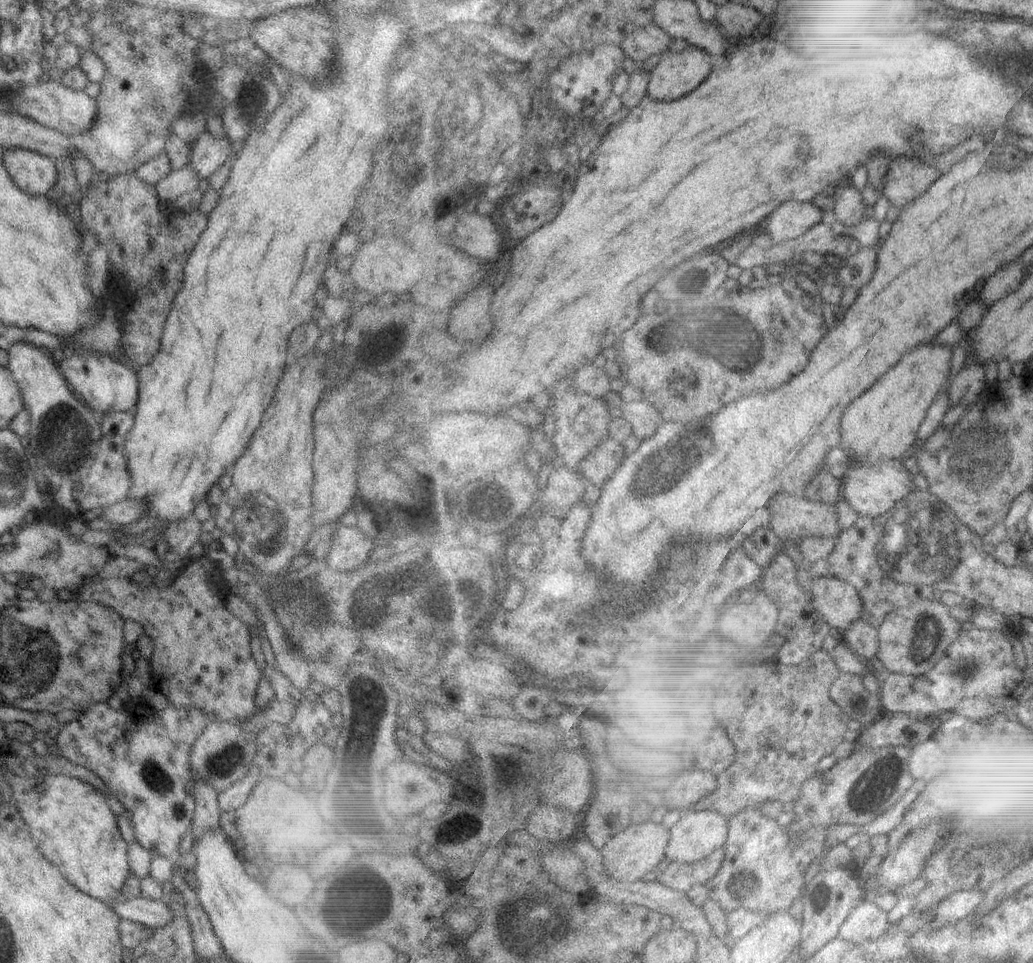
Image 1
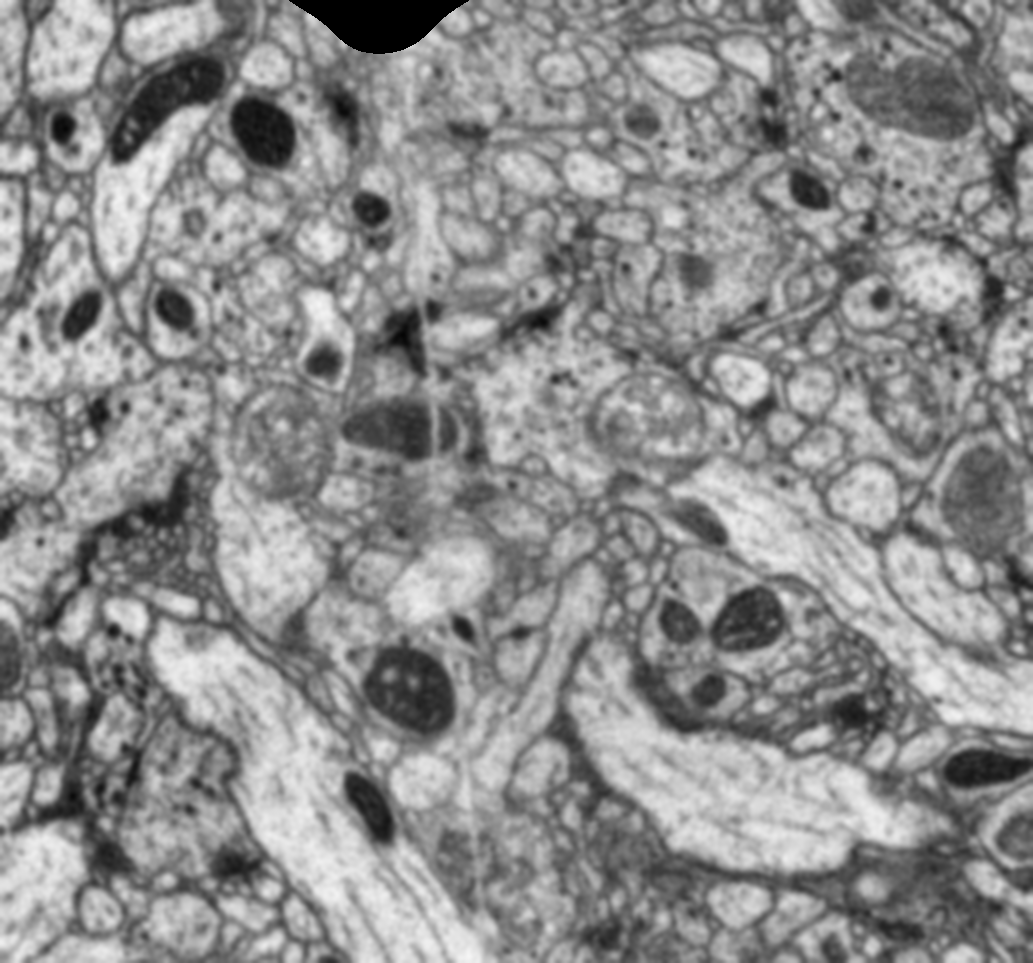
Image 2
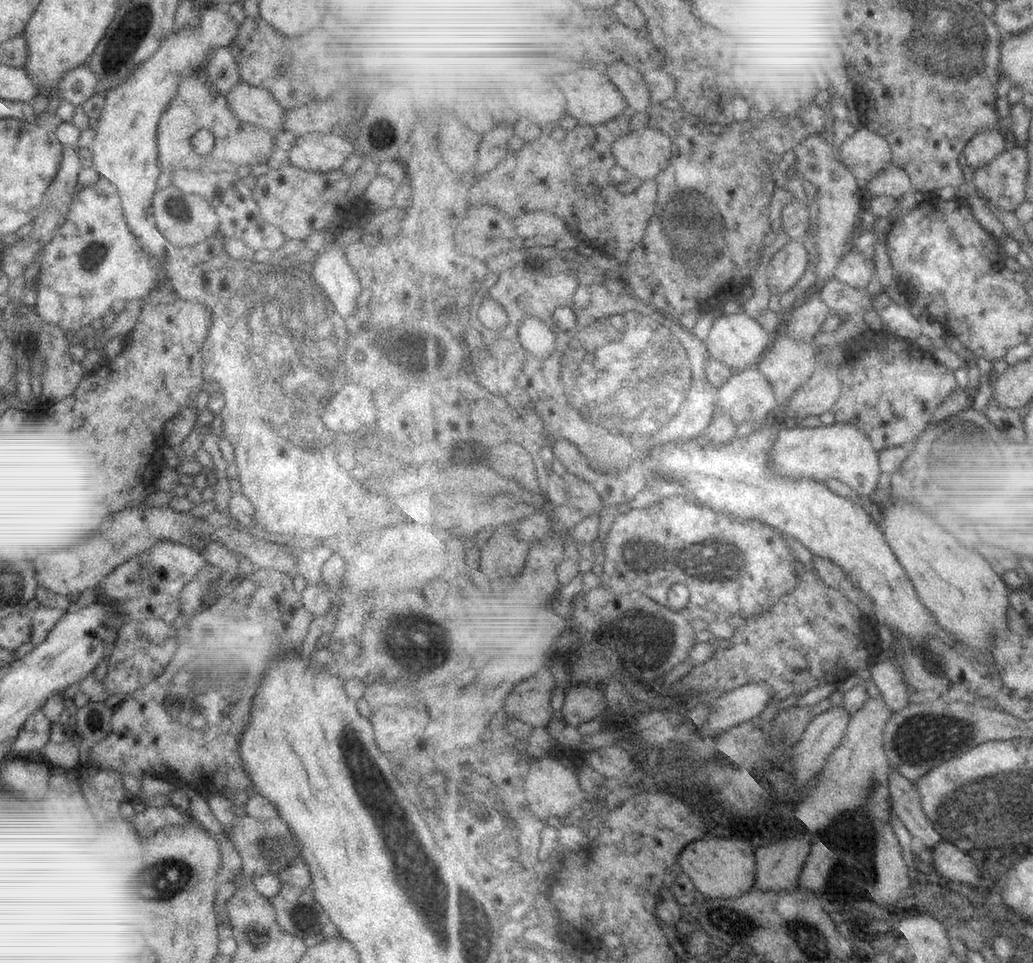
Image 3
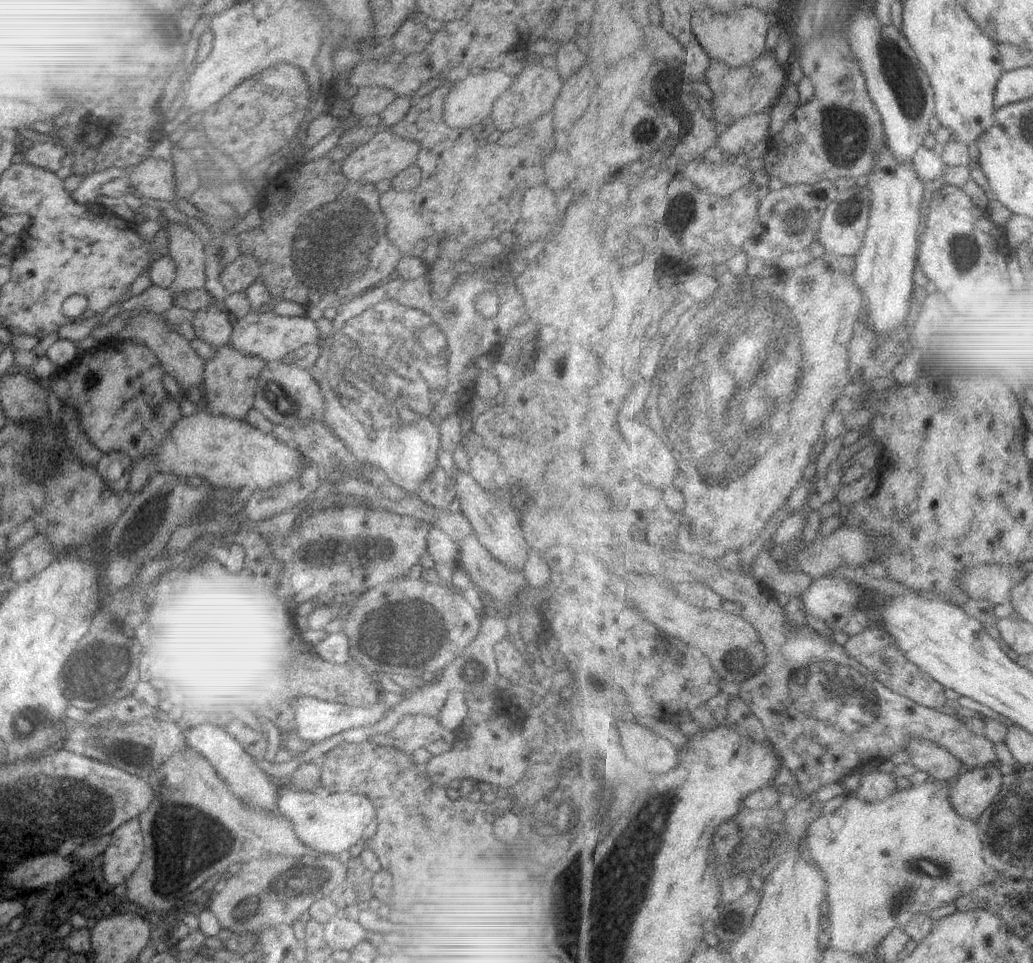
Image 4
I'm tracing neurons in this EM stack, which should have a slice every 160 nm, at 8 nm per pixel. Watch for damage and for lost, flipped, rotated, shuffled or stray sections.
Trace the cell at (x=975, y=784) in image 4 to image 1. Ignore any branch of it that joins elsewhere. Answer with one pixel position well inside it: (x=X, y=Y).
(x=34, y=173)

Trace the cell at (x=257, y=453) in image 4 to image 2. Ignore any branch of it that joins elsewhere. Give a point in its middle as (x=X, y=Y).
(x=872, y=494)

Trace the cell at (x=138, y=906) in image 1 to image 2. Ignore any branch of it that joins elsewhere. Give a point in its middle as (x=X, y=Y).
(x=20, y=158)

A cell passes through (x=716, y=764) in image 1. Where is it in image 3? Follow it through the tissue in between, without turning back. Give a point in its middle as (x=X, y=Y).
(x=580, y=170)

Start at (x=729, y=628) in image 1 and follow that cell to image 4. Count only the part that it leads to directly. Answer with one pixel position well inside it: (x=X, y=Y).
(x=266, y=336)

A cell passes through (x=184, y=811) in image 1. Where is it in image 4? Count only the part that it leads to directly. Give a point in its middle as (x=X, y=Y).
(x=956, y=254)

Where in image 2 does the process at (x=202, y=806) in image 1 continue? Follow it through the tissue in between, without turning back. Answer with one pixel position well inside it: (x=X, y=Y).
(x=131, y=299)

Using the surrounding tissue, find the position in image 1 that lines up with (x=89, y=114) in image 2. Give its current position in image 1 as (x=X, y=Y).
(x=187, y=932)

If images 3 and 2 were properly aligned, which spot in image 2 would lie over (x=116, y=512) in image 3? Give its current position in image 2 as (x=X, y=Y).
(x=99, y=589)

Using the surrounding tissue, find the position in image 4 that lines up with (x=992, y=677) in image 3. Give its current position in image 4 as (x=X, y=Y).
(x=23, y=685)

